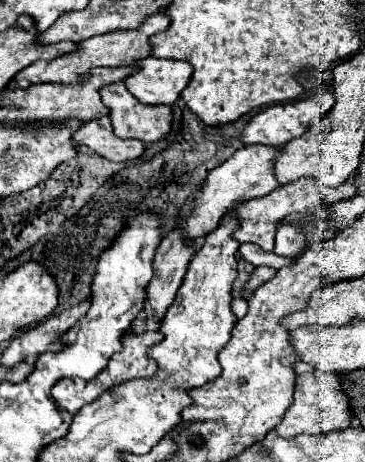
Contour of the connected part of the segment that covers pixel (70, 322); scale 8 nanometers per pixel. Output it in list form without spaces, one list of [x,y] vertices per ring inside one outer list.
[[[89,301],[71,305],[63,309],[57,315],[51,315],[47,321],[39,323],[37,327],[21,333],[9,343],[5,349],[1,363],[5,365],[17,365],[17,361],[35,361],[41,353],[49,351],[55,341],[61,339],[63,333],[67,333],[89,309]]]

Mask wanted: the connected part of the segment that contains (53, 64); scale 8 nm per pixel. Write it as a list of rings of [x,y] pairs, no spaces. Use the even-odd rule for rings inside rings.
[[[165,9],[149,15],[145,19],[145,23],[141,23],[137,29],[129,29],[129,31],[111,31],[107,35],[97,35],[93,39],[87,39],[83,43],[79,43],[81,47],[75,53],[69,53],[65,57],[57,57],[53,61],[37,61],[31,63],[20,71],[9,83],[9,89],[22,88],[26,89],[33,83],[73,83],[79,77],[83,77],[89,69],[95,67],[123,67],[123,65],[133,65],[139,59],[145,59],[151,55],[151,43],[149,37],[165,31],[169,27],[169,15],[165,13]]]

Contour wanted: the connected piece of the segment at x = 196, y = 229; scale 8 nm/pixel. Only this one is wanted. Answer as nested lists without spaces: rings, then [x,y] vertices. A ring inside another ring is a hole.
[[[249,145],[249,147],[241,147],[239,151],[235,151],[235,155],[231,159],[227,159],[223,165],[213,169],[207,175],[197,199],[193,201],[189,217],[185,219],[187,239],[195,241],[199,237],[205,237],[219,225],[223,215],[229,209],[233,209],[235,205],[239,205],[243,201],[251,201],[255,197],[263,197],[263,195],[271,193],[273,189],[277,189],[277,179],[273,175],[273,159],[277,153],[279,153],[279,149],[275,149],[275,147]]]

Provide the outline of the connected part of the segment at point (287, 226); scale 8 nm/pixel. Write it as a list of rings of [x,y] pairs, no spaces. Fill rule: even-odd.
[[[283,223],[279,235],[275,239],[275,255],[283,257],[297,257],[305,247],[305,235],[301,235],[301,227],[297,223]]]

